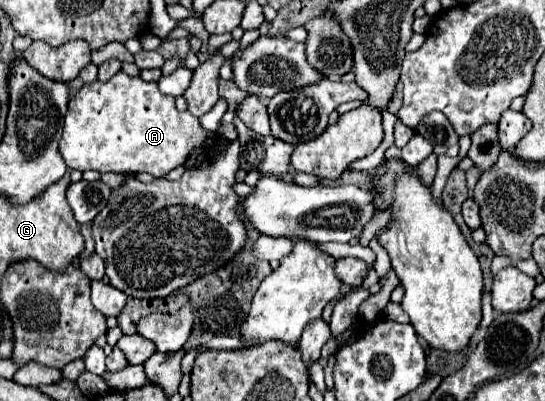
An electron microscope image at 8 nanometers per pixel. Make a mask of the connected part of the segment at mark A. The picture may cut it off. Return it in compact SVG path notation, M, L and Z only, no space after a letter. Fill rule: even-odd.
M119 71L107 83L95 81L83 85L77 91L77 95L69 101L59 151L69 169L77 169L77 171L95 169L99 173L113 171L113 173L131 173L131 175L149 173L155 179L159 179L165 177L171 169L185 163L193 147L205 147L213 137L215 137L213 133L201 129L199 121L189 111L179 113L175 109L175 97L163 95L157 83L145 83L141 77L129 77L127 73Z

